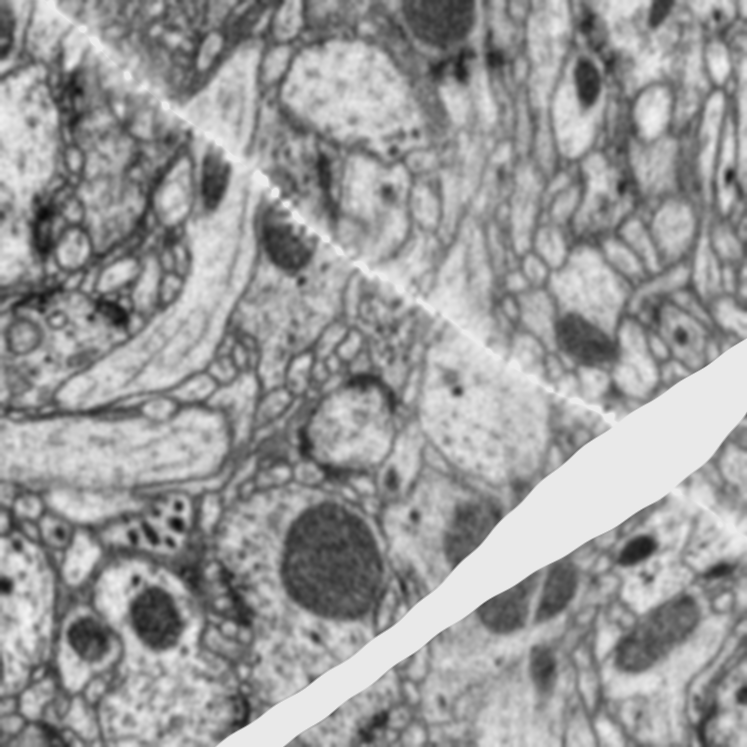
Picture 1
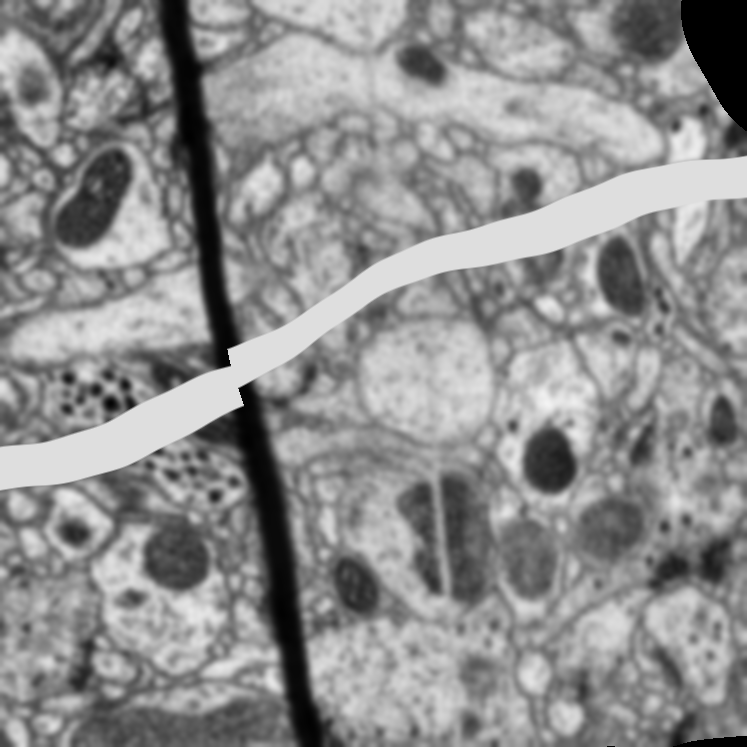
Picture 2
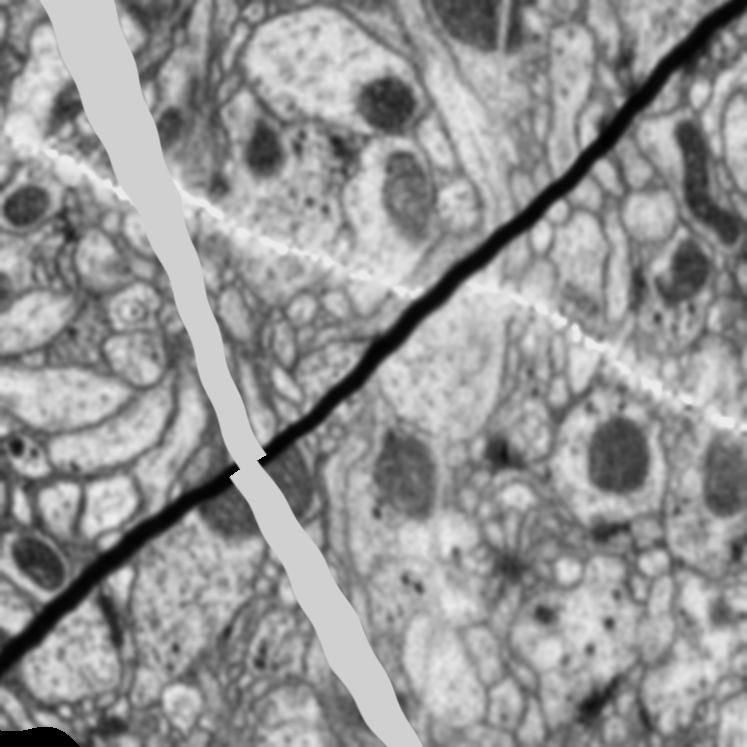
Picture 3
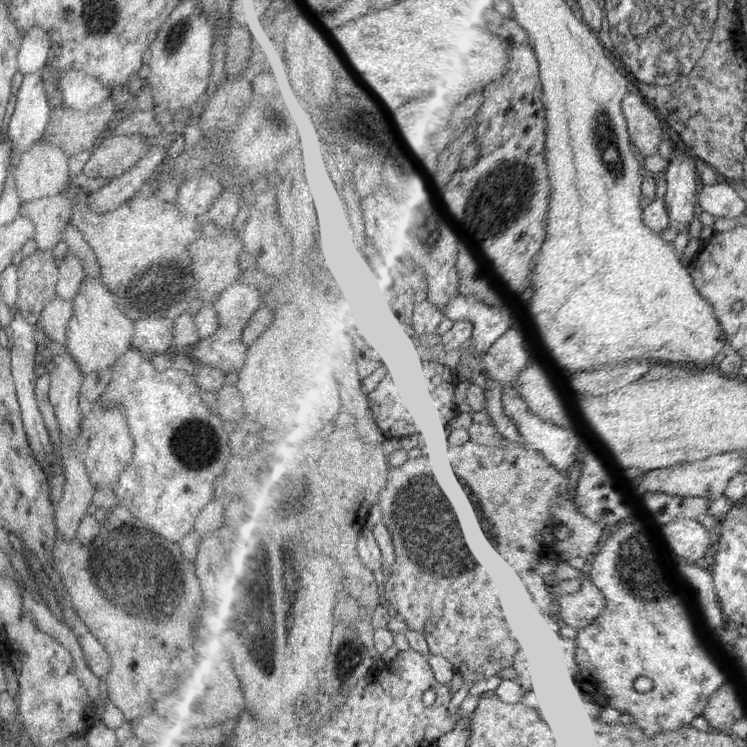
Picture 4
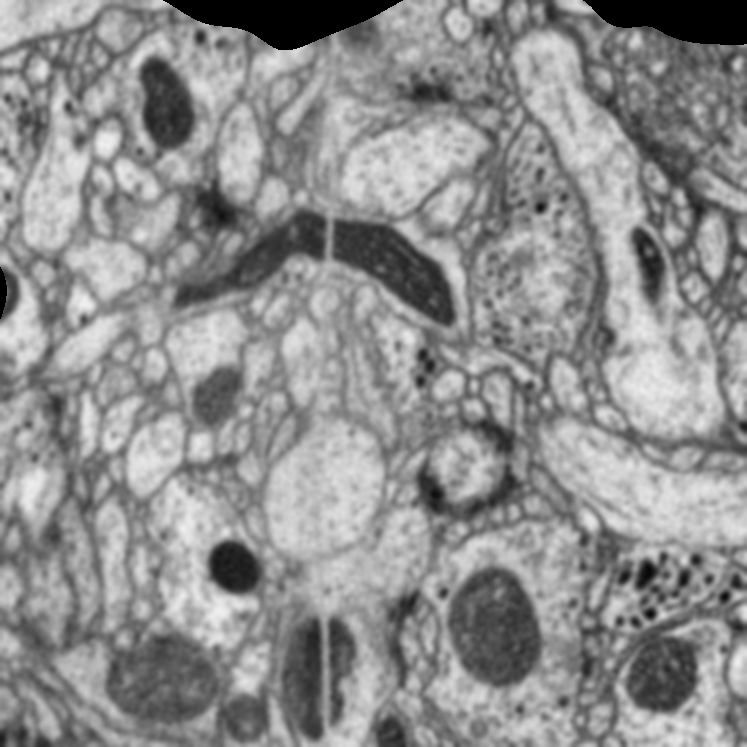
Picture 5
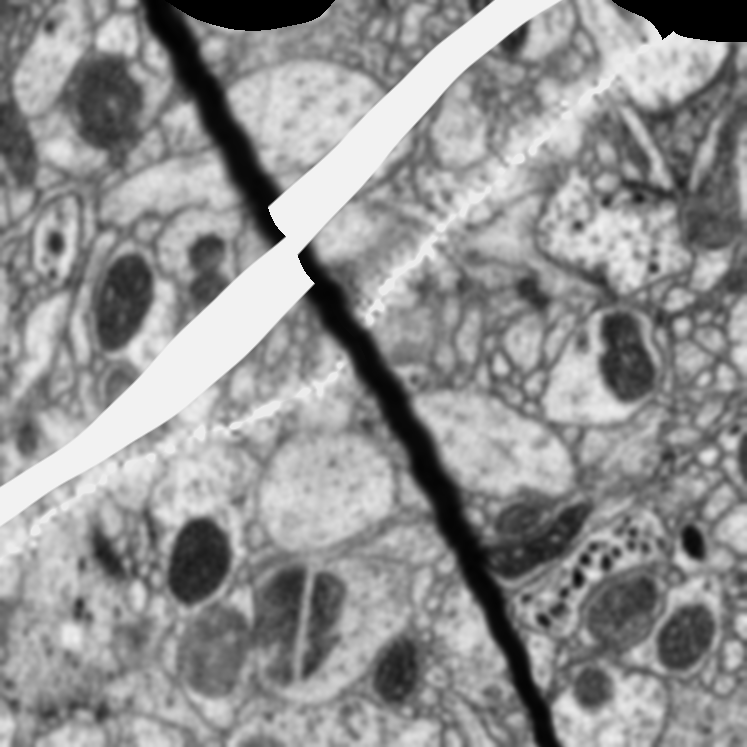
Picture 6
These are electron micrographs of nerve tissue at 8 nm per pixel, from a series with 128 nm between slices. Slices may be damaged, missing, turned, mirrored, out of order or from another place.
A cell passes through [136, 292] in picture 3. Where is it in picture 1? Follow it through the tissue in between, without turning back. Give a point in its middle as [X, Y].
[197, 388]

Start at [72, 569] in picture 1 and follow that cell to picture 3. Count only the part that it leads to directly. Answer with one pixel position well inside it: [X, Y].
[25, 457]

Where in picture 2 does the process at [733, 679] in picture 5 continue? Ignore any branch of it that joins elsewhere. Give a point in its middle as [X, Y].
[77, 527]

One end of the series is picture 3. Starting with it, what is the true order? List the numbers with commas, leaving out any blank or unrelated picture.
3, 1, 4, 5, 2, 6

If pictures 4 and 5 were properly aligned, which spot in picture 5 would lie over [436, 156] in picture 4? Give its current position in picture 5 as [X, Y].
[466, 229]

